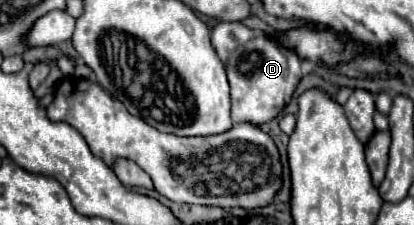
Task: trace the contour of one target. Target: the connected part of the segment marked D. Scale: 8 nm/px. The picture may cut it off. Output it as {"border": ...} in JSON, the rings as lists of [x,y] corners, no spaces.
{"border":[[[219,22],[211,32],[211,44],[227,70],[231,84],[231,118],[253,126],[277,118],[291,100],[299,78],[299,56],[291,48],[279,46],[263,30],[247,28],[243,22]]]}

